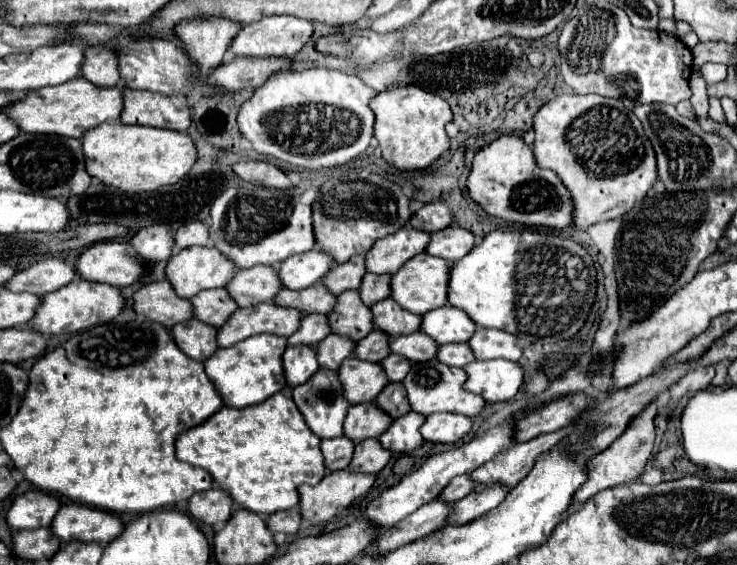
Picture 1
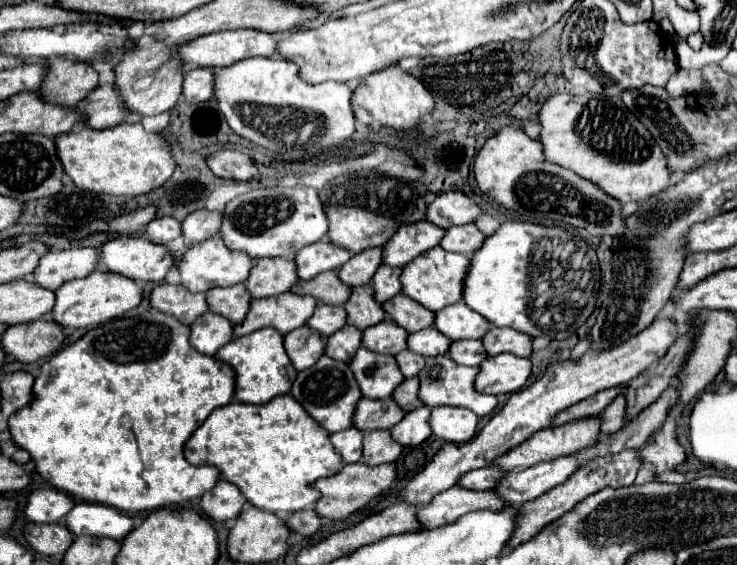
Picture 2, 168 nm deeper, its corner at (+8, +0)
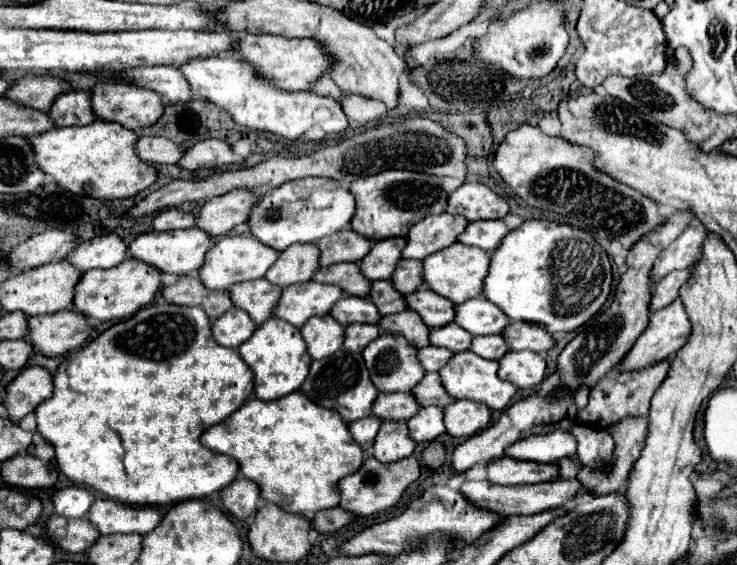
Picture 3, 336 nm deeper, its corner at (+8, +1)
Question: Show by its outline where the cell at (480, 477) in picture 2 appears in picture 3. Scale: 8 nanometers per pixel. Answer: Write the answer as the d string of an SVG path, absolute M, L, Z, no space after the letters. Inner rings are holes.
M504 456L488 466L488 480L496 484L538 484L558 480L556 464L542 464L530 460L512 460Z

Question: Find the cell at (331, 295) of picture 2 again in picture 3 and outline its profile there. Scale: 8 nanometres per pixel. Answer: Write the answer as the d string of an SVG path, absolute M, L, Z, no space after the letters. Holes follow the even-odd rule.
M346 262L320 268L314 274L314 280L322 284L336 284L352 296L368 296L372 284L372 280L366 280L366 276L362 276L358 264L346 264Z

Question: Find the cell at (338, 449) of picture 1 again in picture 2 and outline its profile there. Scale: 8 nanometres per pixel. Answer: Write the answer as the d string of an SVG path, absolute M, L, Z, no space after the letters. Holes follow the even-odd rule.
M350 427L346 431L330 435L330 441L344 463L358 463L362 459L362 437L362 431Z

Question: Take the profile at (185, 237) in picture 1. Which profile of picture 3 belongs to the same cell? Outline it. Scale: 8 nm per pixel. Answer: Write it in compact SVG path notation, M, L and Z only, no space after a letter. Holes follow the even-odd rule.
M230 190L224 196L216 196L208 200L200 212L196 226L206 230L212 238L224 236L232 226L242 224L250 218L254 204L258 204L260 196L246 190Z

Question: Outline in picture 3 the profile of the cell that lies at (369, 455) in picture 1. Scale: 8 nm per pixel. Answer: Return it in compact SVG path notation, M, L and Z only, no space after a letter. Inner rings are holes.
M382 422L382 428L376 436L372 456L380 462L396 462L408 458L416 448L416 442L410 438L406 422Z

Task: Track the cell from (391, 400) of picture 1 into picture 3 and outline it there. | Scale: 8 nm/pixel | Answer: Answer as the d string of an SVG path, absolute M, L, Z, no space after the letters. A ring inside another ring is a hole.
M428 372L428 374L422 378L422 382L420 382L412 392L414 392L414 396L418 398L418 402L420 402L422 406L434 404L434 406L444 408L444 406L448 406L448 404L454 402L452 396L446 396L446 390L442 388L442 382L440 382L438 372Z

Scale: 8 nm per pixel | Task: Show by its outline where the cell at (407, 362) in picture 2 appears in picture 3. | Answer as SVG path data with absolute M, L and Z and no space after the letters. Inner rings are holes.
M426 346L418 350L418 360L426 372L442 370L446 362L450 360L450 356L454 356L454 352L450 352L448 348L438 348L438 346Z

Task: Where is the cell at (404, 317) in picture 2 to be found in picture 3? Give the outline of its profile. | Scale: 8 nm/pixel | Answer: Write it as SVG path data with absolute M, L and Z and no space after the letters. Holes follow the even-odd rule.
M426 286L418 288L414 294L408 294L406 300L408 306L416 310L430 328L440 328L454 320L454 302L444 300L444 296L430 292Z

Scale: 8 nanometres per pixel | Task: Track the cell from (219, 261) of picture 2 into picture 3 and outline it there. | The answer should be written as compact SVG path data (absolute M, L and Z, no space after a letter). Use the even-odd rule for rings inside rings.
M224 236L206 254L206 260L204 260L202 268L198 270L198 276L200 276L200 280L206 288L226 290L232 284L238 284L238 282L244 282L244 280L264 278L264 274L278 260L278 256L280 256L280 252L276 248L270 248L270 246L262 244L254 236Z

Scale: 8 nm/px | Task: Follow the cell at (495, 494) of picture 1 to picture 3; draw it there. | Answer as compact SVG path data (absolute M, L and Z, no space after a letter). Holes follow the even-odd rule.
M562 458L556 464L560 470L560 478L576 478L576 474L582 470L582 464L574 458Z

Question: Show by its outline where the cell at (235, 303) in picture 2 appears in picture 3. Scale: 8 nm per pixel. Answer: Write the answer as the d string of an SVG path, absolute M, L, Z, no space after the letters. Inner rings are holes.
M266 278L240 282L230 288L234 306L244 308L258 326L274 316L274 304L278 304L278 296L282 296L282 288L270 284Z

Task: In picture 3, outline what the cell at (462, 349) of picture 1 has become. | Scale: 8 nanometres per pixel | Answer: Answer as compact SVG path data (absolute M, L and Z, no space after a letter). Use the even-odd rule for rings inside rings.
M500 334L474 338L470 350L476 352L478 356L482 356L482 358L488 358L488 360L500 360L500 358L508 352L506 340L504 340L504 336L500 336Z

